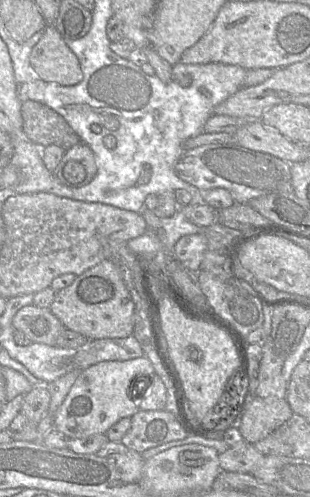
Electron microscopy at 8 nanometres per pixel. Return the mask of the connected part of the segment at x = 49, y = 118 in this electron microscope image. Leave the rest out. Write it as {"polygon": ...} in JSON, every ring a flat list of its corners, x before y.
{"polygon":[[25,100,21,102,22,131,38,146,57,145,65,150,82,142,67,121,47,105]]}

